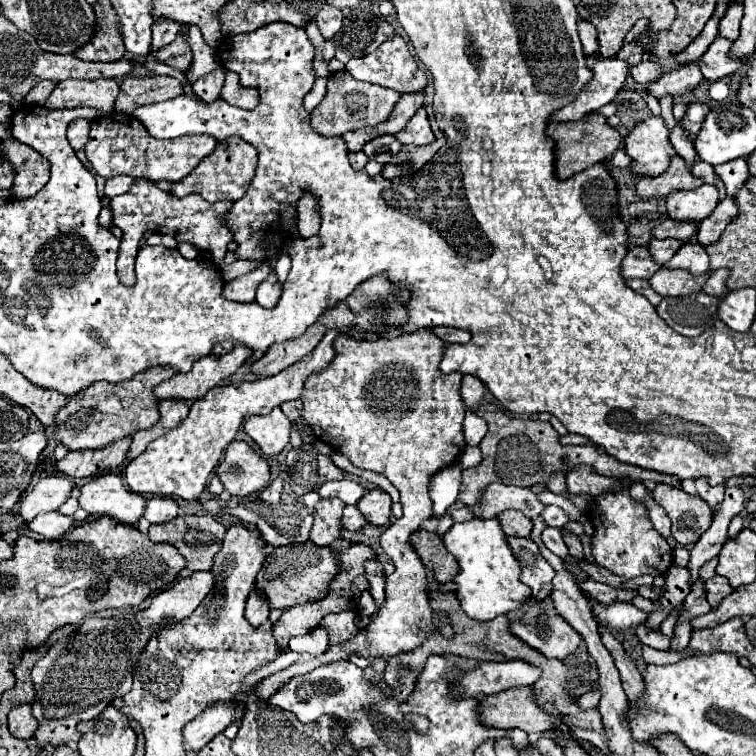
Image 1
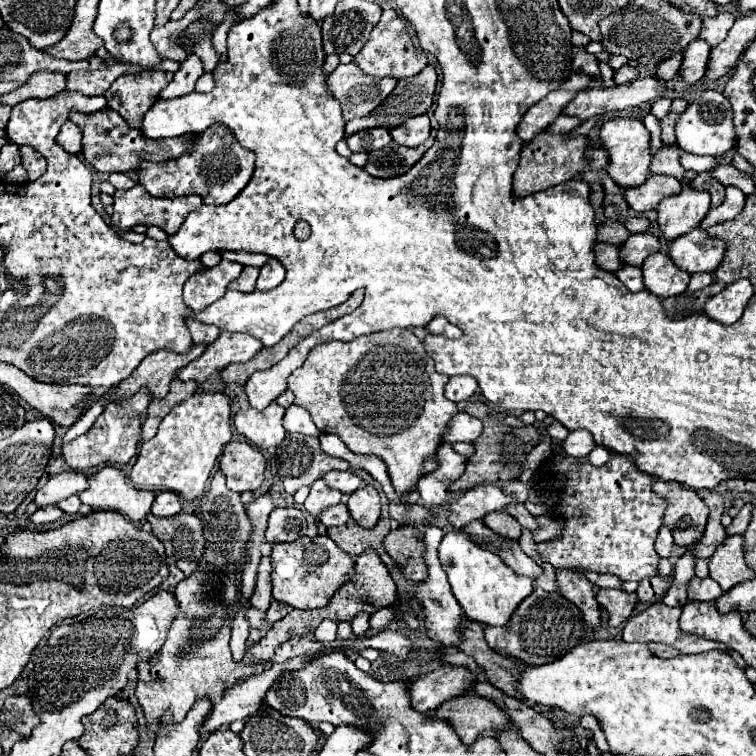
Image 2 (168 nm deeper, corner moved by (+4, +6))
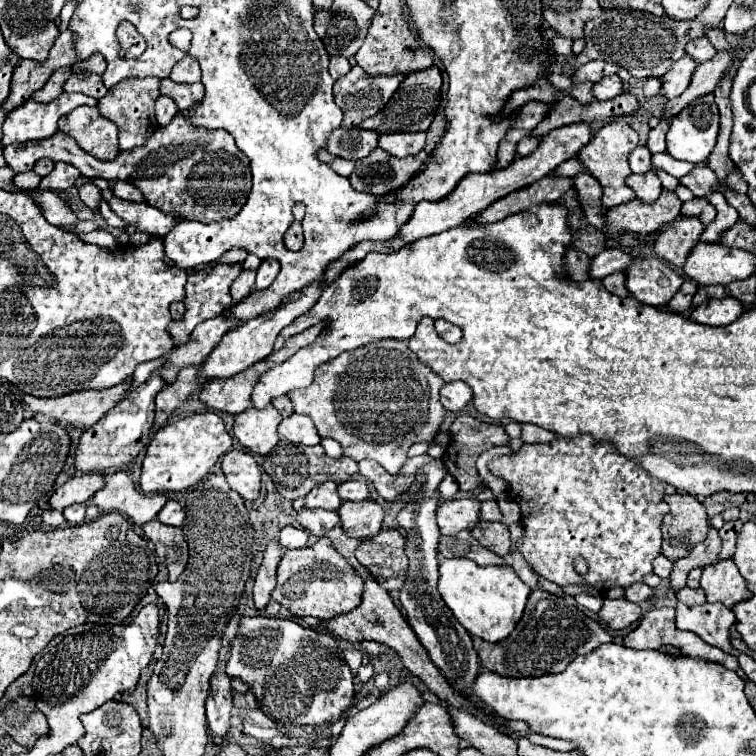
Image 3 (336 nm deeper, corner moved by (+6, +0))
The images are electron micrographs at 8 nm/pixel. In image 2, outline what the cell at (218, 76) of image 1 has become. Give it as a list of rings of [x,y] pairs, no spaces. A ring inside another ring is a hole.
[[[205,72],[205,74],[197,80],[195,92],[211,92],[213,88],[215,88],[215,78],[213,78],[213,72]]]

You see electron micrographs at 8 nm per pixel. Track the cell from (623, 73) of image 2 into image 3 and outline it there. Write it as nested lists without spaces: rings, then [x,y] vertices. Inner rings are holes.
[[[617,74],[607,76],[607,78],[601,78],[599,82],[593,84],[591,92],[593,92],[593,96],[595,96],[597,100],[611,100],[611,98],[615,98],[615,96],[619,96],[619,94],[623,92],[621,78],[619,78]]]

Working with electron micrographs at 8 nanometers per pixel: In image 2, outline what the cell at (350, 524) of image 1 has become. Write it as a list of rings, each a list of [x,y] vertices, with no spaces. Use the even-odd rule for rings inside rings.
[[[335,504],[333,508],[327,508],[325,514],[321,514],[321,524],[325,526],[341,526],[347,524],[351,518],[349,508],[345,504]]]

